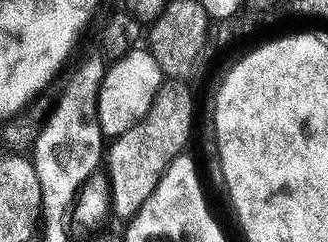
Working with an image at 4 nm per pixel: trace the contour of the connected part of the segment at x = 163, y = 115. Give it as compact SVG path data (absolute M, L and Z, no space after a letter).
M170 80L163 85L156 96L148 116L136 124L124 136L113 139L108 150L108 177L110 180L110 200L112 214L116 219L132 220L148 204L156 192L160 180L170 171L170 165L181 154L187 153L186 145L194 134L194 98L190 90L178 80Z

